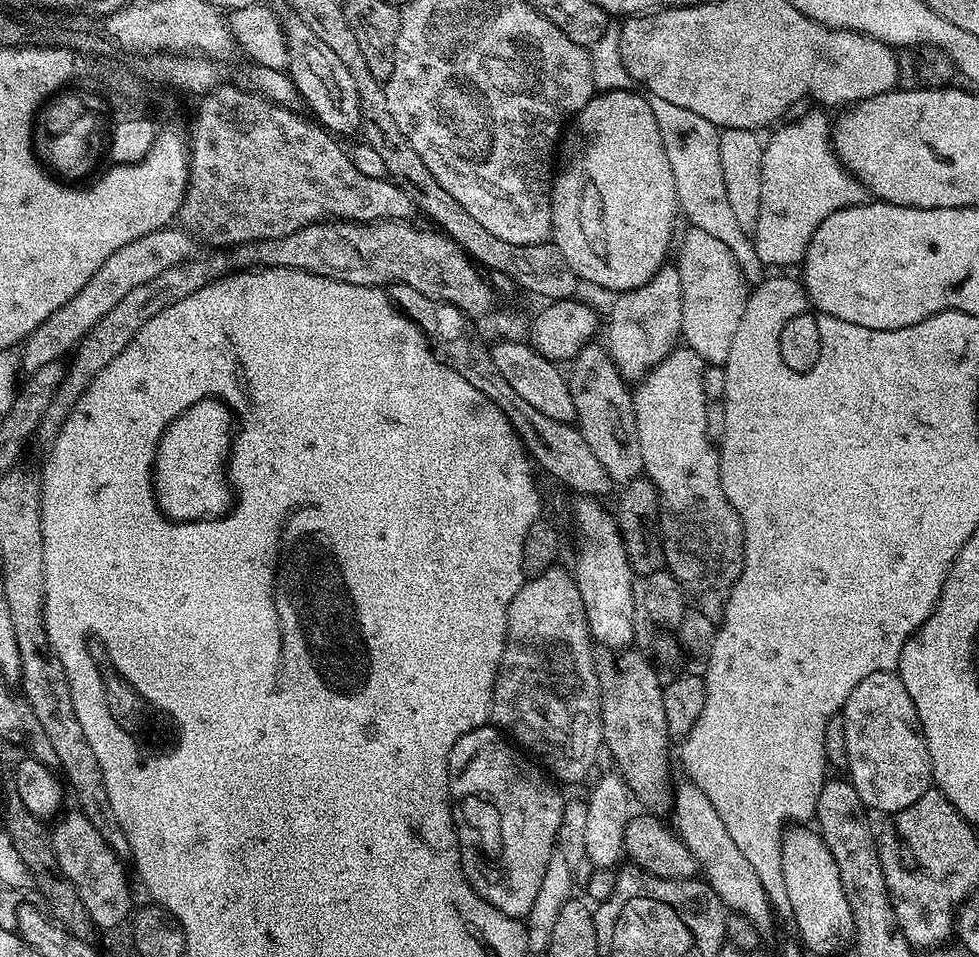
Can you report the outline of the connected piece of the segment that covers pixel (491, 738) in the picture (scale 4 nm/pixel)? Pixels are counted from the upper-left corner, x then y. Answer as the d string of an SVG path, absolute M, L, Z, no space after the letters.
M495 726L475 728L462 734L462 738L454 742L454 750L450 750L448 794L454 801L452 817L456 823L456 837L460 843L464 873L471 882L472 889L483 900L490 902L490 906L494 906L496 911L507 916L527 917L530 906L534 906L534 898L538 898L538 889L546 874L546 862L550 862L557 847L566 800L565 797L560 797L555 786L557 787L527 755L517 751Z

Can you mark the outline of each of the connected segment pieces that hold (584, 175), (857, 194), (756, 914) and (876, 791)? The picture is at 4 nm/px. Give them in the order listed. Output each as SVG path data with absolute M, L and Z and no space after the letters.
M625 90L623 92L600 92L593 95L592 100L578 114L580 120L580 132L584 135L584 153L565 170L564 173L555 177L552 186L552 234L557 250L566 258L566 262L572 271L576 273L581 281L588 284L597 284L600 288L605 288L611 294L629 292L635 288L640 288L660 268L665 267L668 256L668 247L673 247L674 236L672 240L672 231L676 228L678 221L678 205L676 203L676 187L674 186L674 174L670 170L670 158L666 158L664 149L664 137L658 130L658 122L654 118L654 110L650 110L648 105L648 96L642 94L639 96L636 90Z
M808 112L801 120L796 120L793 124L788 124L785 128L780 128L772 136L769 144L763 145L764 157L760 163L760 173L762 174L762 202L760 203L760 214L758 216L758 226L754 233L754 243L756 253L760 263L771 266L773 269L784 270L787 264L799 265L808 252L810 242L830 214L834 214L843 208L852 208L855 204L863 204L869 199L870 193L855 180L842 167L831 143L830 120L820 112Z
M695 790L687 791L679 791L674 798L675 829L679 838L694 854L702 869L703 879L718 894L725 909L746 917L757 929L765 930L772 924L774 909L766 890L762 890L762 881L750 862L746 862L746 854L742 854L734 838L730 838L726 826L722 826L722 817L714 810L714 806L709 805L706 796Z
M895 671L875 672L862 678L862 682L854 686L850 698L845 702L842 715L844 745L848 751L846 772L863 807L868 810L873 808L876 812L895 814L918 802L918 798L922 798L922 794L929 791L933 783L932 763L924 733L920 730L920 719L914 710L914 702L910 694L906 694L906 686L900 681L899 675Z

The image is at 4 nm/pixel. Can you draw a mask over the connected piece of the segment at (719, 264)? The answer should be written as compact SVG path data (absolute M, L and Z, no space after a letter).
M689 227L684 237L679 237L680 253L674 256L674 266L678 270L678 278L682 286L682 326L680 335L683 343L698 353L701 360L709 365L723 365L724 359L730 354L730 346L734 342L734 334L738 330L738 322L742 322L742 310L748 301L750 291L749 281L745 279L744 271L740 268L739 262L734 254L730 252L730 246L706 230L698 230Z

